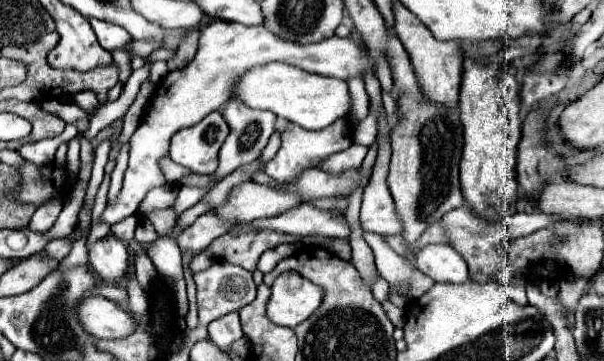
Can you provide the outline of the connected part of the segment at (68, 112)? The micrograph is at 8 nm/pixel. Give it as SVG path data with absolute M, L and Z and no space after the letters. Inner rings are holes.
M49 100L44 103L44 109L62 117L68 123L76 123L78 131L86 131L88 129L88 113L84 109L80 109L76 103L60 103L57 100Z

